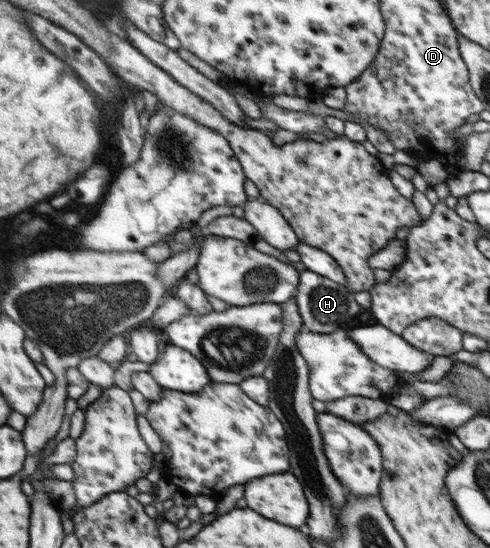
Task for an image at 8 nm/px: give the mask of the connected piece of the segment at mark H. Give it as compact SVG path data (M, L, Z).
M302 269L300 276L299 292L296 294L299 314L303 318L303 324L310 332L330 334L336 332L336 328L348 326L348 321L360 312L360 306L355 302L355 294L350 293L345 286L341 286L328 278L324 278Z

